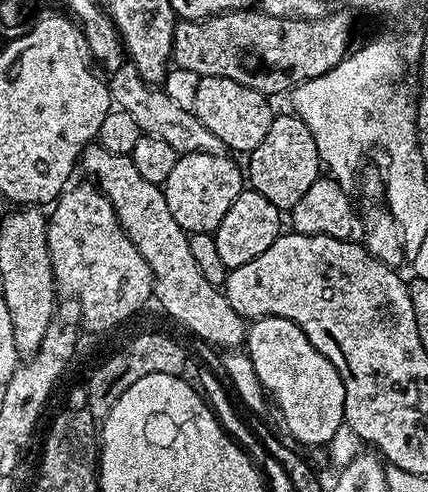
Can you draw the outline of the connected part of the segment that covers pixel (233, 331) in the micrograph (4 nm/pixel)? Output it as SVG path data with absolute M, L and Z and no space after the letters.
M99 144L86 146L81 154L79 170L85 173L86 179L92 180L97 189L104 192L107 200L115 208L117 222L125 230L125 234L139 248L143 260L153 273L153 289L156 301L161 301L161 306L181 326L186 326L197 338L210 342L213 346L222 346L222 351L228 352L244 347L247 342L247 322L240 314L234 312L231 304L226 300L224 293L218 287L207 284L203 272L199 272L194 258L191 257L191 244L189 235L179 224L175 224L175 216L171 216L171 208L167 208L164 189L151 180L146 180L142 174L135 169L135 164L127 154L112 154L103 149Z

